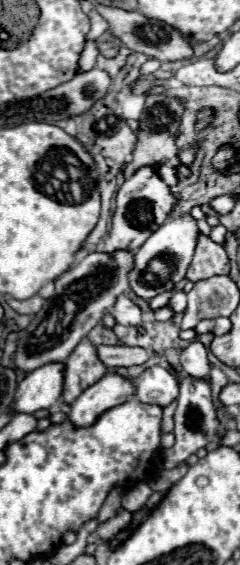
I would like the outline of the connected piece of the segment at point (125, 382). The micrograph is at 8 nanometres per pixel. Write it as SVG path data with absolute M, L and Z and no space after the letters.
M108 372L78 396L78 400L72 404L68 418L76 426L90 426L104 410L126 402L134 394L136 384L132 378Z

